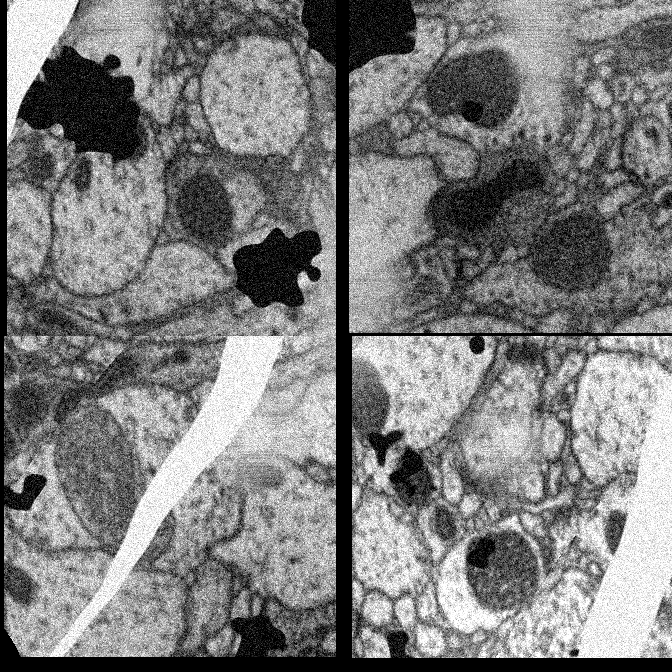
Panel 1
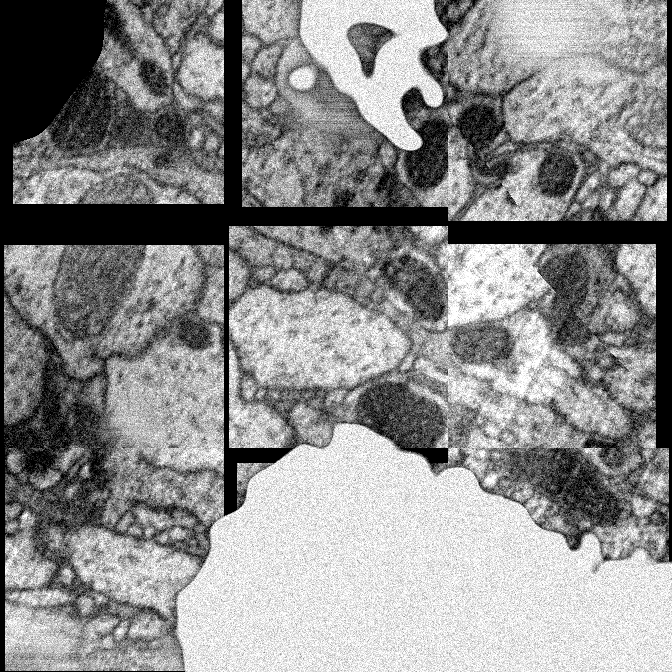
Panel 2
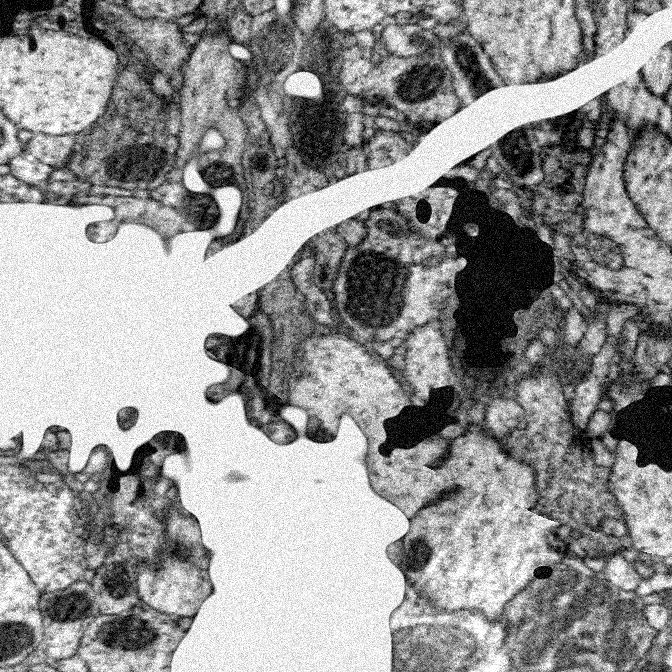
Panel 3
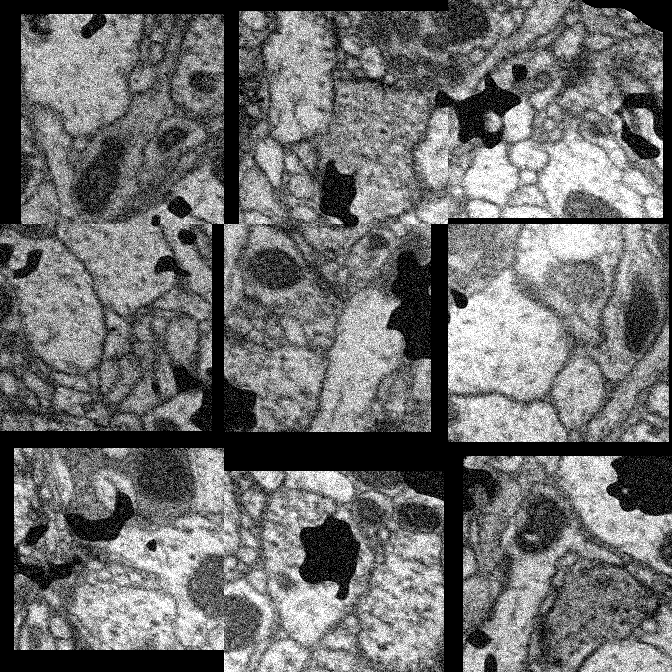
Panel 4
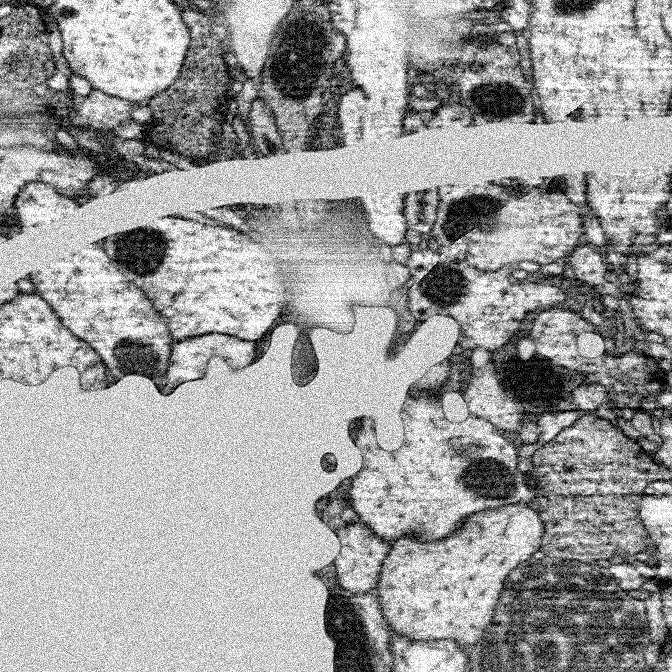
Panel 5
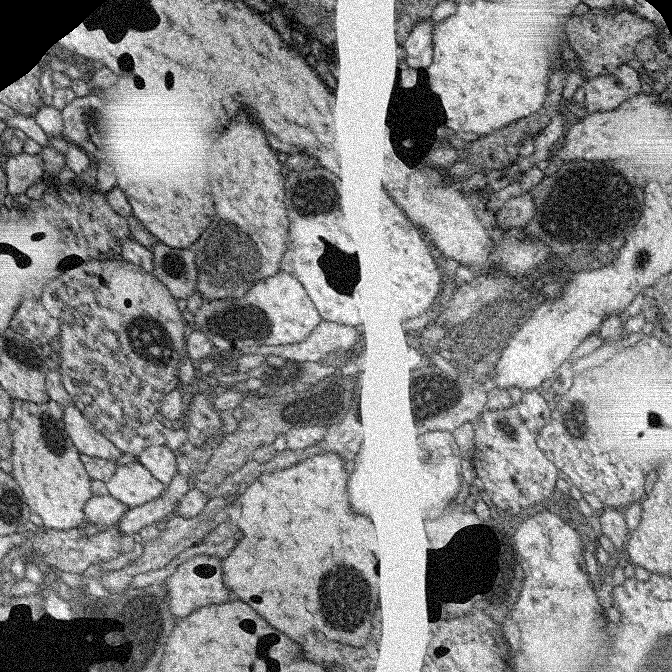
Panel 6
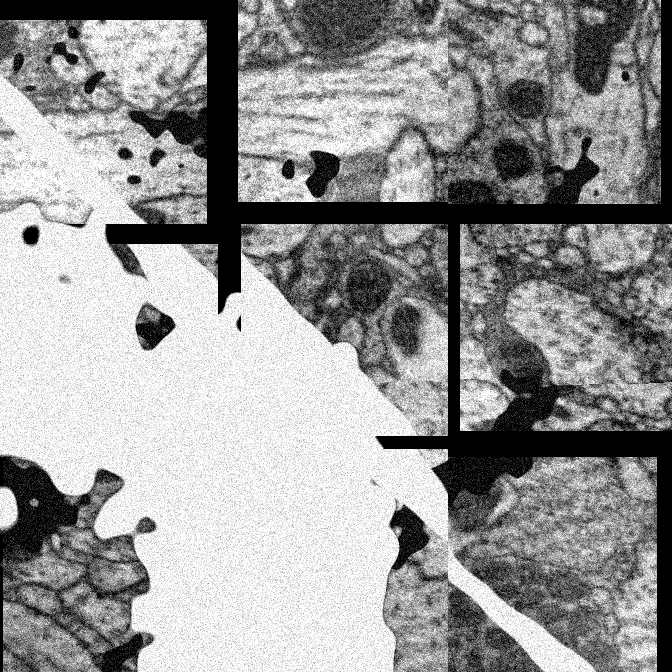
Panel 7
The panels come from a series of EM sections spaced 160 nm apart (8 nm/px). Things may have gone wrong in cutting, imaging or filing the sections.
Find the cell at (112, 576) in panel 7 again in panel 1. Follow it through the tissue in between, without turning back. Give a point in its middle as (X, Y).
(483, 581)

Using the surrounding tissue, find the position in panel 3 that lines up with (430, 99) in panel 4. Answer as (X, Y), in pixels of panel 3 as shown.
(557, 574)

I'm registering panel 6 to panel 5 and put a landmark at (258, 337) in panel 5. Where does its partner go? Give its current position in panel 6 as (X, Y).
(332, 326)

